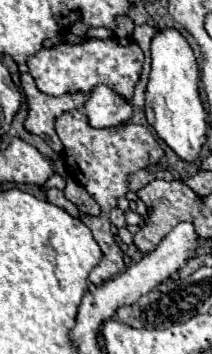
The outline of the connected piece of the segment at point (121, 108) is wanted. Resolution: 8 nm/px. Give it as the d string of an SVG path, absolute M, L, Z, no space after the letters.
M96 86L92 92L88 92L88 100L82 110L92 128L112 128L124 124L132 116L134 108L110 88Z

